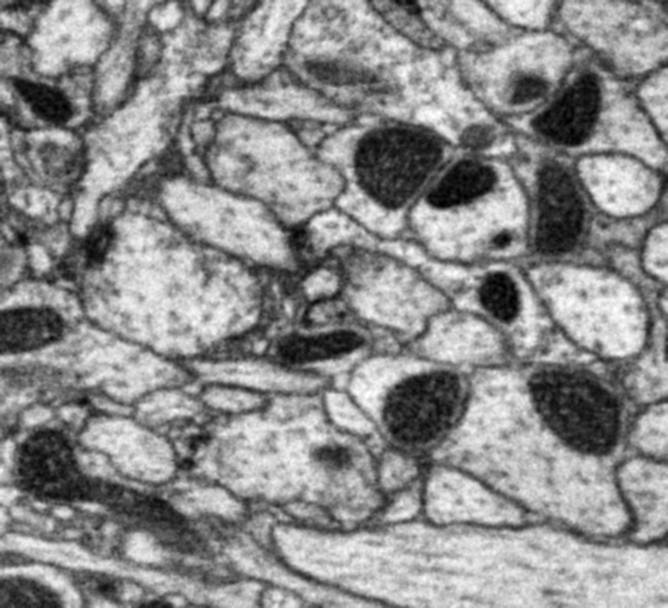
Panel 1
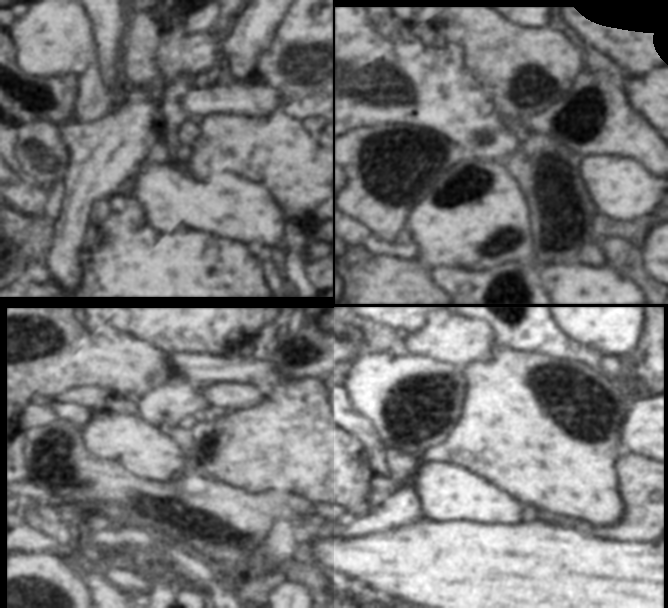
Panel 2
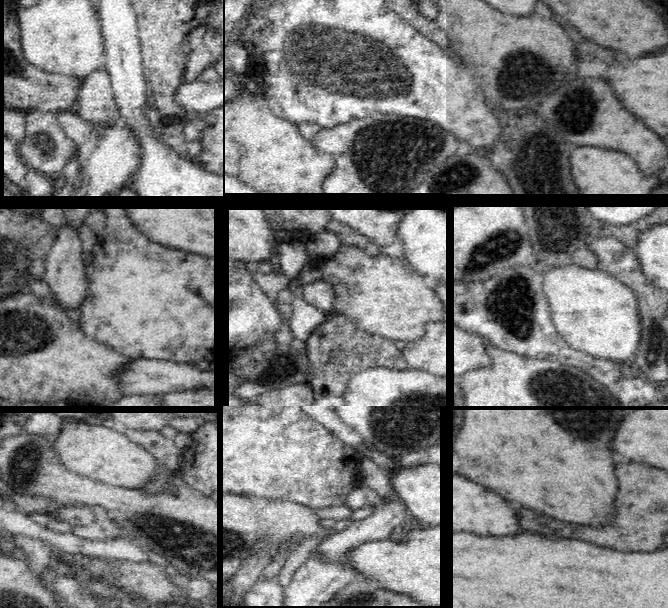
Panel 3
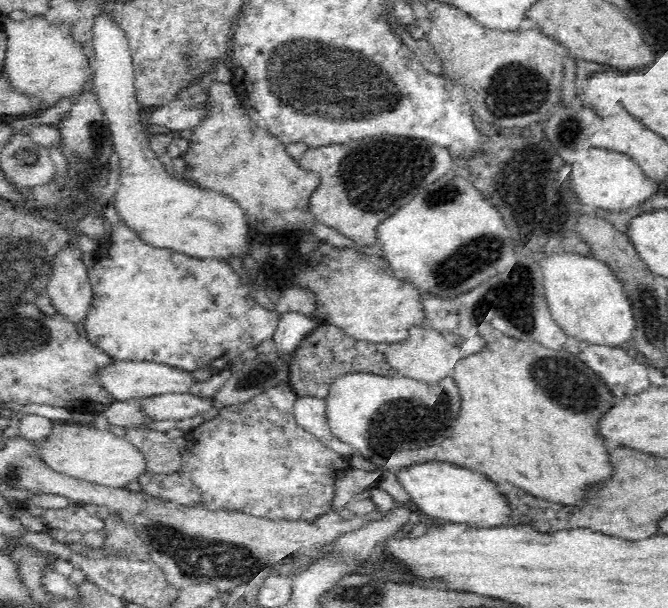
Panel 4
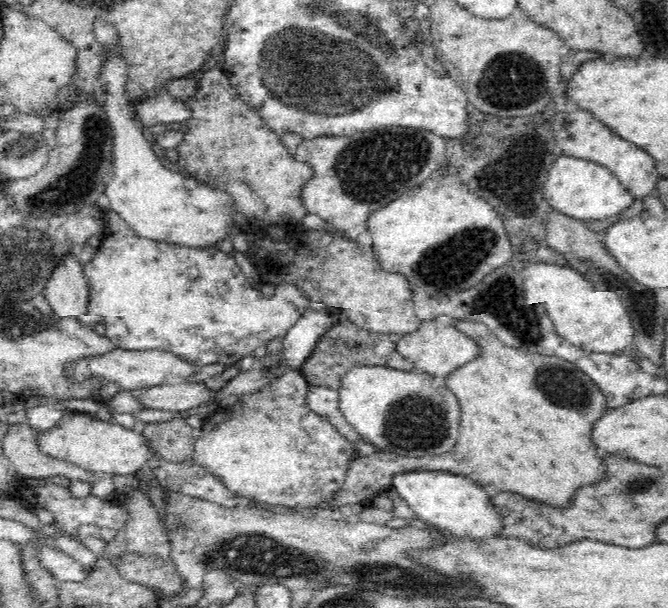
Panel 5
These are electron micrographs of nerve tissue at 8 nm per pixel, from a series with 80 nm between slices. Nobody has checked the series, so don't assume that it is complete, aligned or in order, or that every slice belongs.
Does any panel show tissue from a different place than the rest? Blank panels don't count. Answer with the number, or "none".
none

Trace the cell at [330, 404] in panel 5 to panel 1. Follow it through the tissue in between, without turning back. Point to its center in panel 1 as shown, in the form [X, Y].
[342, 410]

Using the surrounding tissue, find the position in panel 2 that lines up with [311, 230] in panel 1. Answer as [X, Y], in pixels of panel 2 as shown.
[317, 216]

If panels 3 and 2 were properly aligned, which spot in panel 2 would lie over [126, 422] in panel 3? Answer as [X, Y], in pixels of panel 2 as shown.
[146, 412]

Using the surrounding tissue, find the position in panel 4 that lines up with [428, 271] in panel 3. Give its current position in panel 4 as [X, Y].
[415, 274]

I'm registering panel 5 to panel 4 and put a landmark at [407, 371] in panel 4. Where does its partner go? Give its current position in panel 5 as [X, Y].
[423, 361]

